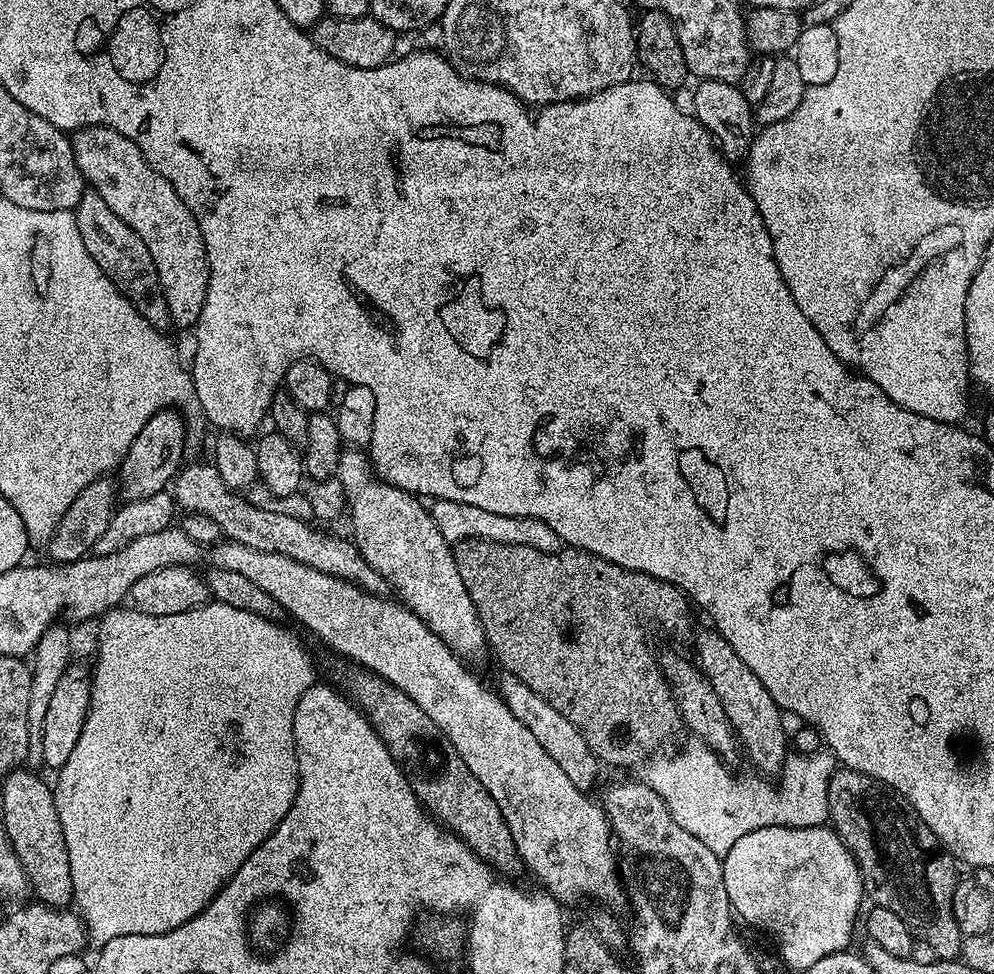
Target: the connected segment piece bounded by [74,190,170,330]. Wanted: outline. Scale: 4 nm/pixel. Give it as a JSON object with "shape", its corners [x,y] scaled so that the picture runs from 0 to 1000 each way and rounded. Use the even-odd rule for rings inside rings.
{"shape":[[[86,196],[85,202],[76,208],[74,215],[78,240],[82,240],[82,248],[87,252],[87,257],[91,257],[91,265],[103,273],[107,285],[119,294],[132,312],[149,328],[156,337],[165,339],[170,336],[171,325],[167,306],[163,302],[163,294],[159,285],[159,277],[155,273],[155,265],[151,265],[151,257],[147,257],[147,248],[103,207],[103,203],[97,197]]]}

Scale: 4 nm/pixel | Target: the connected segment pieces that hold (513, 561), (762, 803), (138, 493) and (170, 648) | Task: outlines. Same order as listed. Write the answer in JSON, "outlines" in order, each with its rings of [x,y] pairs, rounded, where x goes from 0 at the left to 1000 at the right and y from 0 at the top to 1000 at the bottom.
{"outlines":[[[[466,554],[457,560],[457,570],[461,589],[465,589],[465,598],[469,598],[469,606],[481,626],[481,634],[485,639],[487,656],[493,669],[503,677],[503,686],[508,690],[517,692],[517,696],[525,696],[537,713],[549,717],[561,733],[567,734],[572,741],[577,741],[581,749],[586,749],[586,758],[590,758],[590,766],[598,770],[605,785],[617,784],[620,789],[636,789],[647,785],[680,751],[685,751],[686,740],[684,728],[680,725],[680,719],[676,715],[676,705],[664,686],[661,670],[656,670],[656,661],[652,658],[652,652],[656,645],[665,645],[668,649],[688,649],[692,645],[692,623],[694,617],[680,601],[669,595],[660,595],[651,591],[649,587],[629,587],[628,584],[616,579],[612,575],[601,574],[593,567],[585,567],[582,563],[568,562],[564,567],[546,567],[545,565],[533,565],[533,561],[521,561],[520,559],[502,559],[492,554]]],[[[826,770],[822,776],[801,776],[794,775],[789,782],[789,792],[783,798],[785,810],[776,809],[776,804],[765,803],[761,809],[761,814],[757,817],[757,830],[761,833],[760,845],[765,848],[782,846],[788,850],[823,850],[834,845],[833,836],[833,812],[835,811],[835,799],[840,795],[843,781],[836,772]]],[[[164,419],[143,441],[139,450],[131,454],[125,471],[119,477],[119,505],[126,514],[152,511],[154,507],[166,504],[176,494],[177,486],[186,475],[185,452],[187,453],[187,432],[178,420]]],[[[210,618],[201,624],[183,630],[159,630],[158,632],[140,628],[138,624],[132,622],[118,622],[100,633],[100,641],[101,662],[97,665],[97,686],[95,682],[91,690],[93,724],[87,741],[82,745],[82,755],[79,756],[78,763],[74,765],[74,771],[71,772],[68,781],[58,790],[57,797],[60,798],[54,801],[54,816],[56,831],[58,834],[64,834],[62,852],[68,850],[66,873],[70,877],[70,901],[72,912],[80,912],[80,923],[74,926],[77,933],[89,932],[89,928],[93,928],[93,924],[89,924],[89,916],[85,916],[85,912],[89,912],[89,908],[85,908],[85,903],[80,903],[80,899],[76,899],[76,875],[80,875],[80,858],[85,858],[85,867],[93,867],[93,842],[97,842],[97,965],[111,967],[114,963],[123,963],[127,959],[163,959],[191,947],[191,943],[198,940],[221,917],[221,913],[233,902],[233,898],[243,889],[243,885],[247,885],[247,881],[252,881],[252,877],[256,877],[256,873],[260,873],[260,869],[264,864],[268,864],[268,860],[272,860],[272,856],[284,844],[284,840],[288,840],[302,806],[302,783],[298,777],[298,759],[296,758],[296,729],[300,725],[300,717],[304,717],[304,713],[308,713],[308,708],[314,702],[319,701],[320,694],[318,694],[317,684],[314,683],[313,671],[306,666],[304,658],[298,657],[297,651],[292,646],[285,645],[285,640],[268,637],[266,633],[252,630],[247,626],[235,626],[235,622]]]]}

